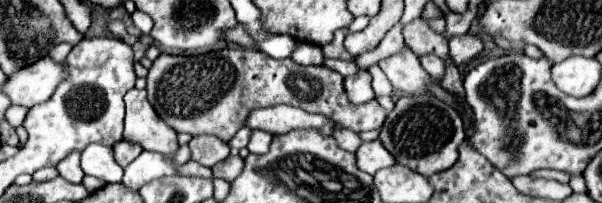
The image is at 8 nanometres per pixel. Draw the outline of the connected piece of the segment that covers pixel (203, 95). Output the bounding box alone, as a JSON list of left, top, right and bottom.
[148,48,386,142]

